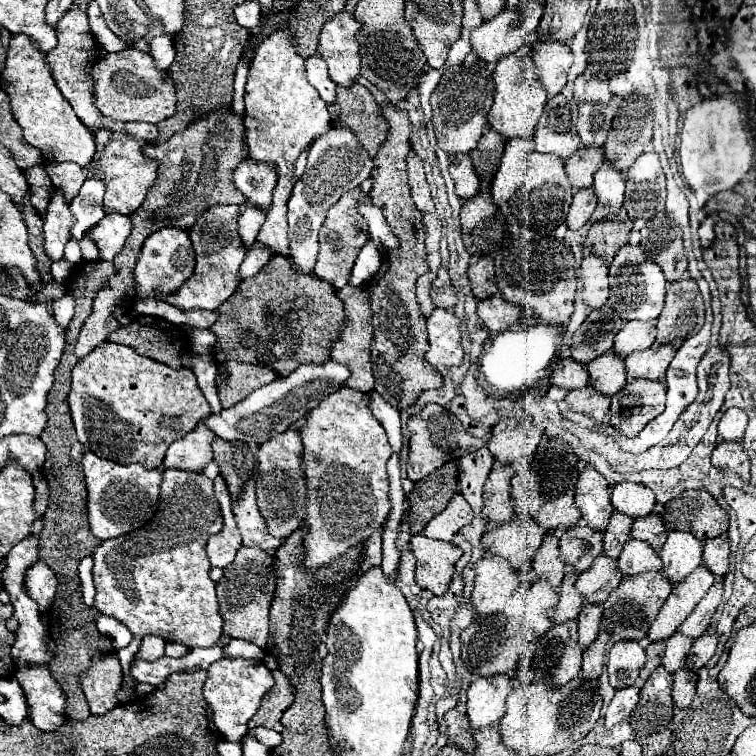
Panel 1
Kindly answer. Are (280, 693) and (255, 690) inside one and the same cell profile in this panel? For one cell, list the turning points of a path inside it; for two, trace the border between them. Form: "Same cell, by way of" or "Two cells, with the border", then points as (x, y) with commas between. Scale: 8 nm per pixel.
Two cells, with the border (250, 729), (248, 727), (249, 720), (259, 709), (265, 694), (274, 686), (272, 671)

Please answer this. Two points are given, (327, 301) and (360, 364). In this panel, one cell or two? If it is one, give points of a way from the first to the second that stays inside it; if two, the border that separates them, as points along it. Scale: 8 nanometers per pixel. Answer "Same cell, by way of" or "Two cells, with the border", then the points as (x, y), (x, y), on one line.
Two cells, with the border (330, 359), (330, 353), (340, 336), (340, 331), (346, 326), (344, 304), (335, 294), (336, 291)

